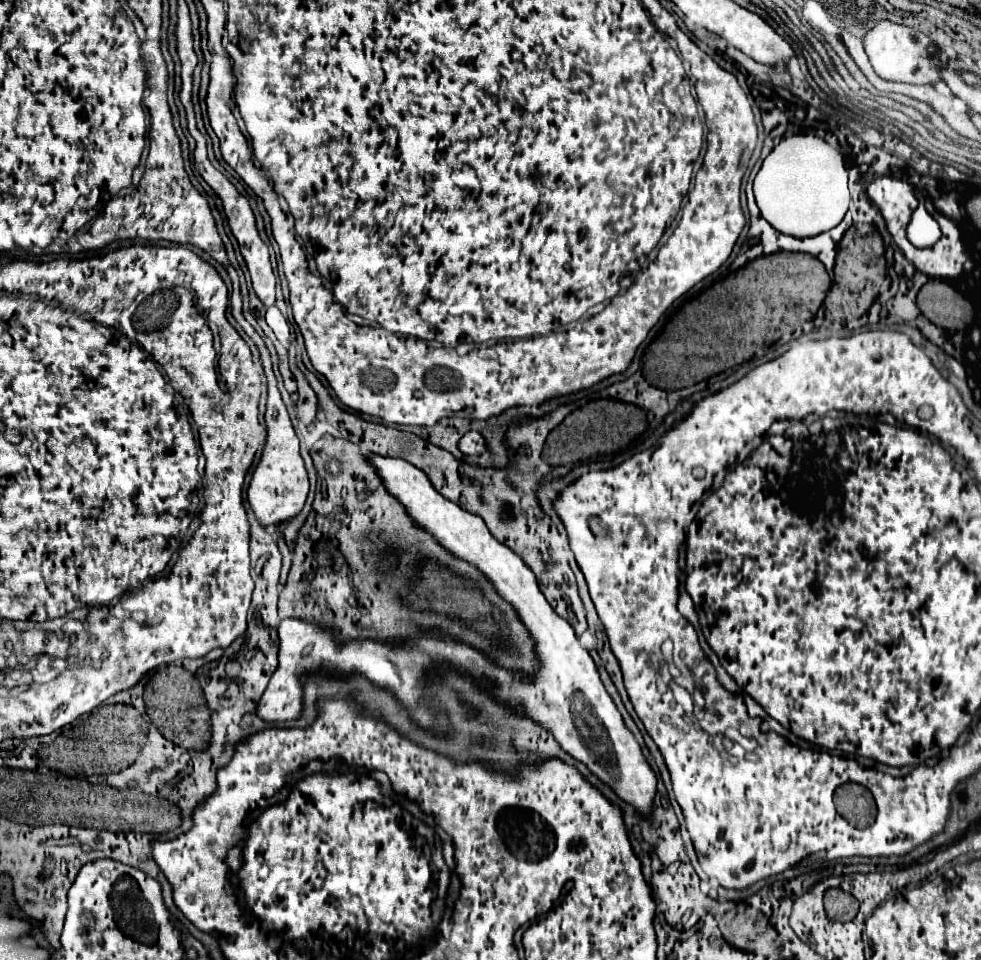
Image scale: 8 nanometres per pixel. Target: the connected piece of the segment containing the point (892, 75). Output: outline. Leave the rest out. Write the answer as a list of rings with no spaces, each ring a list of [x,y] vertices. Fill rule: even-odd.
[[[881,19],[873,29],[865,33],[863,43],[865,43],[865,53],[869,55],[869,61],[879,77],[889,81],[915,83],[915,85],[927,85],[931,81],[939,81],[937,75],[939,59],[935,53],[935,43],[925,33]]]

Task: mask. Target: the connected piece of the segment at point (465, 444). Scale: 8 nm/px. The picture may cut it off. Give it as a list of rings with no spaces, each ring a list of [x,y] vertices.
[[[467,433],[463,435],[463,439],[459,441],[459,449],[465,453],[465,455],[481,455],[483,449],[485,449],[485,441],[479,433]]]

